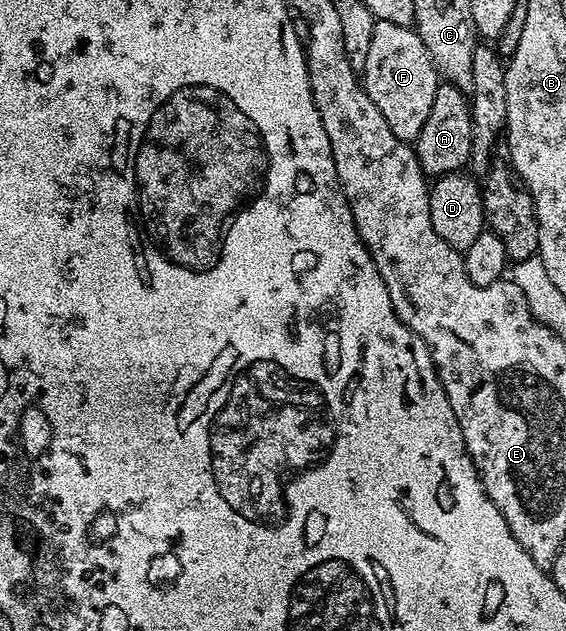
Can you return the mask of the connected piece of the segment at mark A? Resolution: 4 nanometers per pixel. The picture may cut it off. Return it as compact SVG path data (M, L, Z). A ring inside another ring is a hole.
M439 83L436 88L434 105L422 132L414 143L419 164L427 177L437 178L444 174L461 171L470 161L472 155L472 112L469 97L465 91L452 83Z

